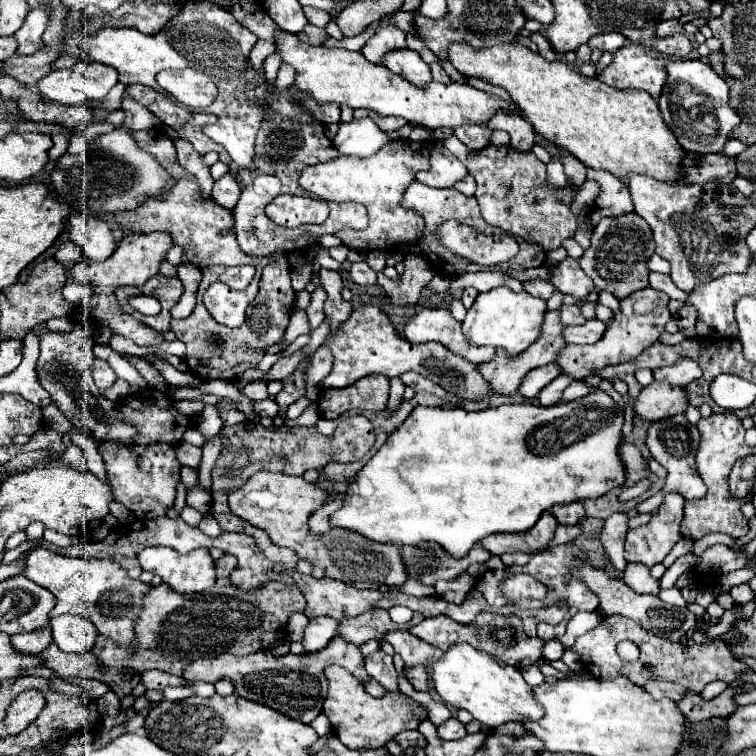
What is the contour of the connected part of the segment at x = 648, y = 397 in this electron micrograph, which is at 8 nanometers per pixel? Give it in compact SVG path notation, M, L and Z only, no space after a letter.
M651 382L637 396L633 410L647 422L669 418L675 414L683 414L687 406L685 390L677 386L669 386L663 382Z

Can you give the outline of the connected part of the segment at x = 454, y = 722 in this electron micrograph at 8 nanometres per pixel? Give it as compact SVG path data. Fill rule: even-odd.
M449 718L447 722L443 722L437 728L437 732L439 732L439 738L443 738L443 740L459 740L459 738L463 738L467 734L465 726L457 718Z

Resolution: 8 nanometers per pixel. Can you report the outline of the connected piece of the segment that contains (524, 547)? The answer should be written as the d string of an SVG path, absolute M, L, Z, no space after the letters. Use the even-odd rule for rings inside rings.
M545 512L539 522L527 530L527 532L519 532L519 534L495 534L495 536L487 536L481 544L485 550L489 550L491 554L503 554L503 552L527 552L527 554L537 554L543 552L557 530L557 520L551 512Z

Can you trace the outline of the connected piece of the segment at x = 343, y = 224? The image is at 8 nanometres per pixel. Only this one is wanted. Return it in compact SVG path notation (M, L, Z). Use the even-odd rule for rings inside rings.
M329 202L329 218L323 224L313 226L315 234L335 234L339 228L361 230L367 226L367 212L361 204L335 204Z

